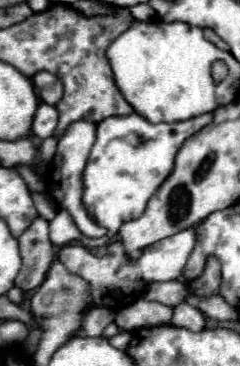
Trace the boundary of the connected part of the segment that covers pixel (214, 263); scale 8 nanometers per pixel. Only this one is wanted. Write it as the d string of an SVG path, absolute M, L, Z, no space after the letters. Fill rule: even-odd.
M210 258L202 278L190 282L190 292L200 296L210 296L218 290L218 282L220 282L220 264L216 258Z

